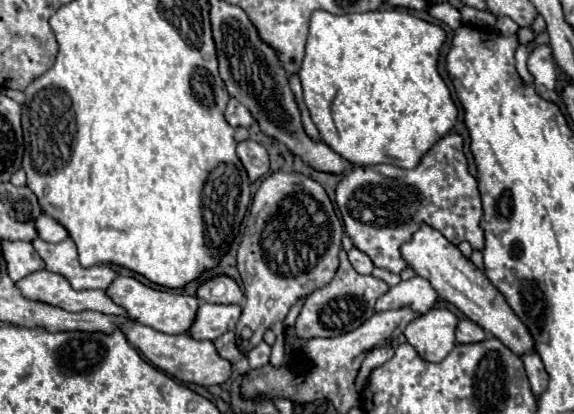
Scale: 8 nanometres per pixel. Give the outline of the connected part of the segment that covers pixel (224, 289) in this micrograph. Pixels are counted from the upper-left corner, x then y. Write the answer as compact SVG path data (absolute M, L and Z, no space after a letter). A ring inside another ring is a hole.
M214 277L210 281L206 281L204 285L200 285L198 289L198 299L206 301L206 303L236 303L242 305L244 303L244 295L240 291L240 287L234 283L234 279L230 277Z

